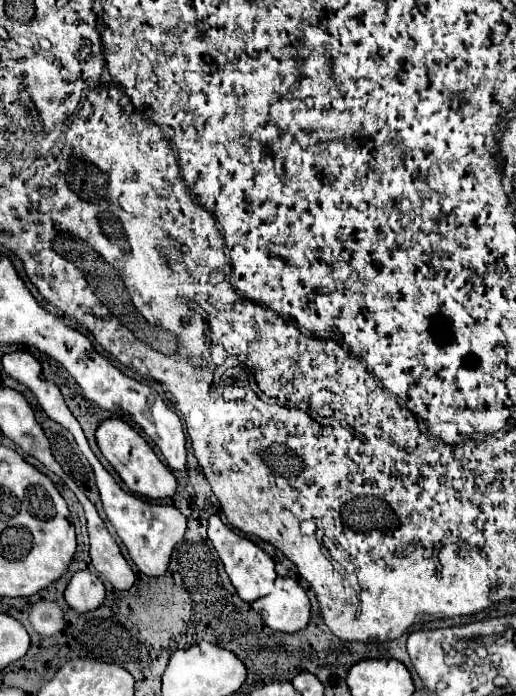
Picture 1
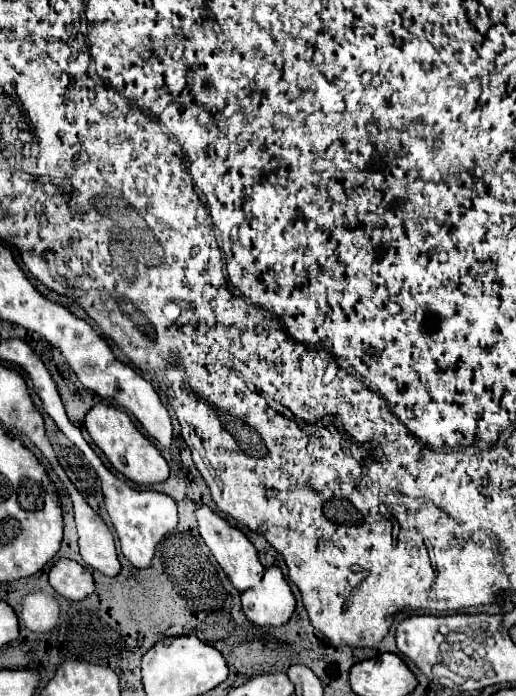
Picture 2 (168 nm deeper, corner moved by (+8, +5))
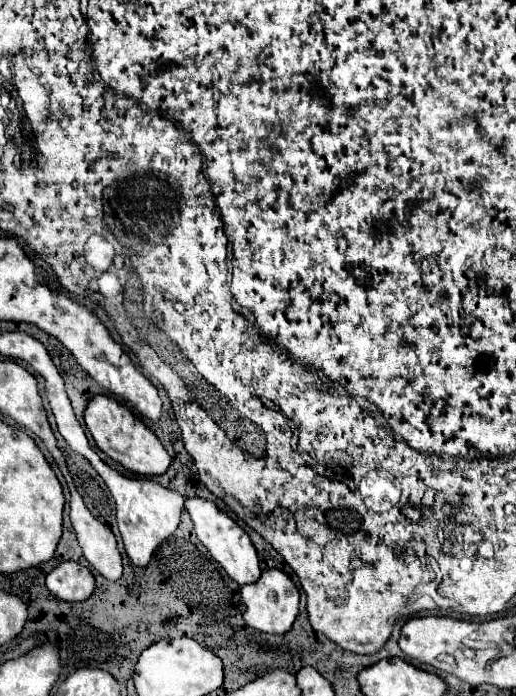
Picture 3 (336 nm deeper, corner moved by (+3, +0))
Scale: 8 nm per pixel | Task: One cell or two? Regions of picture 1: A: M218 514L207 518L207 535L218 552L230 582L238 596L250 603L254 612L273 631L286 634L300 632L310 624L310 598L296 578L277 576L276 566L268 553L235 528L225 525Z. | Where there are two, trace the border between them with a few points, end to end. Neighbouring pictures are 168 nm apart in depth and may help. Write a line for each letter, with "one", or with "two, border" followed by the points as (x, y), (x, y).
A: two, border (277, 576), (273, 582), (273, 589), (267, 594), (256, 598), (251, 604)

